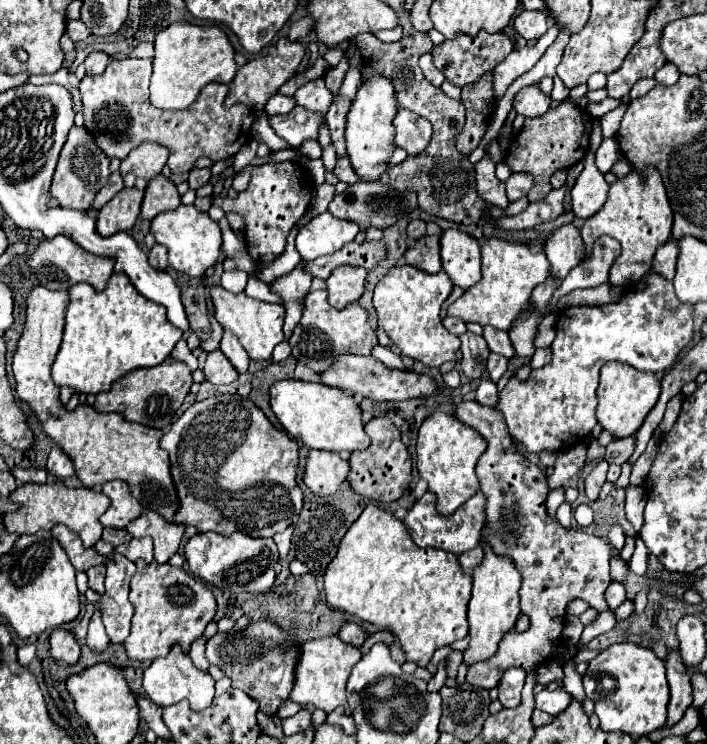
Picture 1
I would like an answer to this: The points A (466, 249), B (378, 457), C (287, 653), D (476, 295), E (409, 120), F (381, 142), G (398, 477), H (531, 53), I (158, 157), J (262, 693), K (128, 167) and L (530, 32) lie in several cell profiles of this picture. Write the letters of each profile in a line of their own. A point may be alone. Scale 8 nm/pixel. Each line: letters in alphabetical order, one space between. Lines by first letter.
A
B G
C J
D
E
F
H
I K
L

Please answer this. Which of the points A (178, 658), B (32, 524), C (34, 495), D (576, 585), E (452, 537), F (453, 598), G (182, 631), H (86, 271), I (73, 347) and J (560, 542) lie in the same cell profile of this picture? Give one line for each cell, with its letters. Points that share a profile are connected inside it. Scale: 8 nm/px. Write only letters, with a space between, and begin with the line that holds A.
A
B C
D J
E
F
G
H
I

